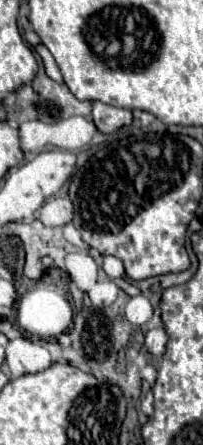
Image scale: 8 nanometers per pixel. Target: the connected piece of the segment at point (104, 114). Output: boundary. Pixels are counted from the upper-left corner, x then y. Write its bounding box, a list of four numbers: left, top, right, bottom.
[93,102,133,134]

